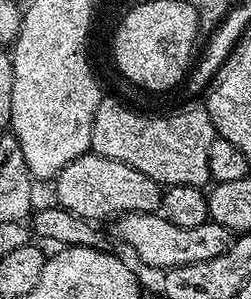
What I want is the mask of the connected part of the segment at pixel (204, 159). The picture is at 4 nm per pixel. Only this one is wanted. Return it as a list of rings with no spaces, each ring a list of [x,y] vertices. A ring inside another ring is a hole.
[[[108,95],[101,96],[98,111],[94,111],[91,152],[150,175],[162,187],[169,185],[207,186],[210,181],[210,143],[214,143],[216,128],[207,108],[184,109],[169,117],[151,117],[136,109],[127,109]]]

